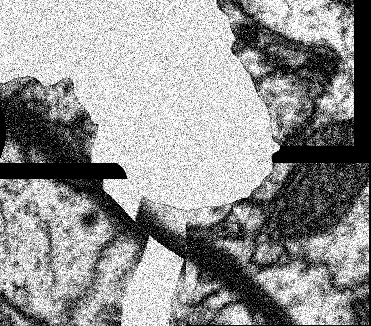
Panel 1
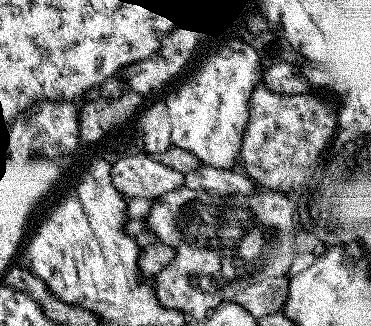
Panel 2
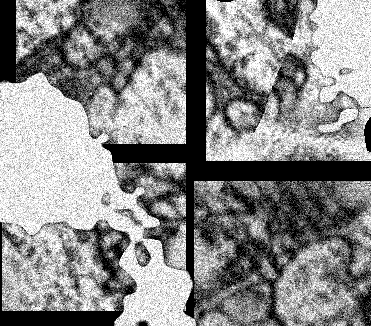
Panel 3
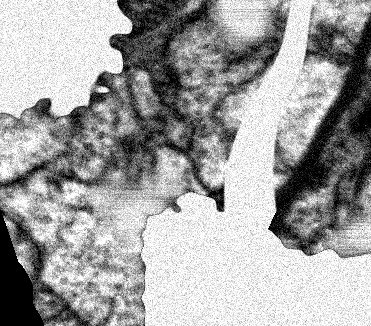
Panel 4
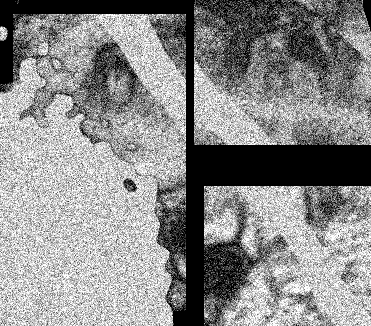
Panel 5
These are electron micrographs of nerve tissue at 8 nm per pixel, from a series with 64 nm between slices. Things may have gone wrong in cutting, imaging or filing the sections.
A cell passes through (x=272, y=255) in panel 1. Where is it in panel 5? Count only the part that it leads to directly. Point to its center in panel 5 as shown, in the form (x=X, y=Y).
(x=282, y=16)

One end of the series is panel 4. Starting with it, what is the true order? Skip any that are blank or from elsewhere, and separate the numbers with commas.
4, 5, 3, 2, 1

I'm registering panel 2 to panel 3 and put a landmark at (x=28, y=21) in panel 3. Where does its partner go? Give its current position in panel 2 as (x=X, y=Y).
(x=101, y=45)

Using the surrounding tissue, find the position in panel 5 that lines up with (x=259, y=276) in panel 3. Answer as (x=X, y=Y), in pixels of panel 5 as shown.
(x=320, y=36)

